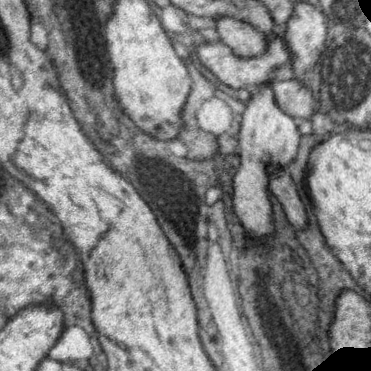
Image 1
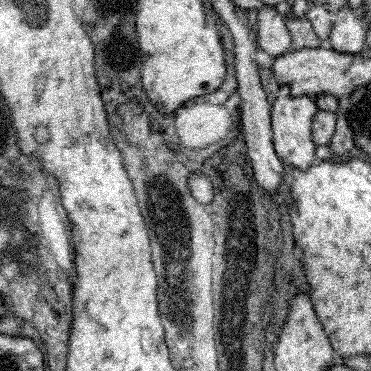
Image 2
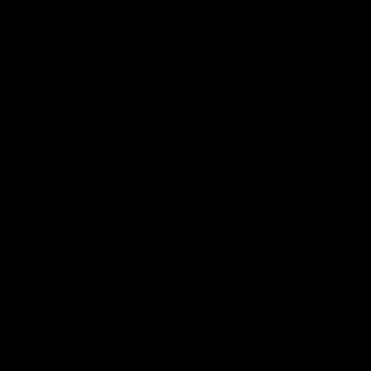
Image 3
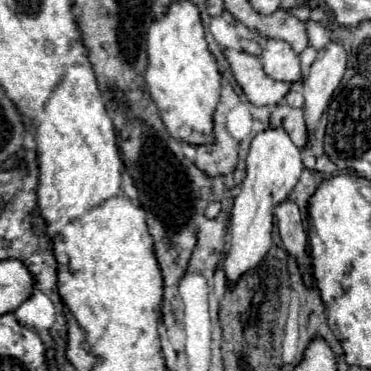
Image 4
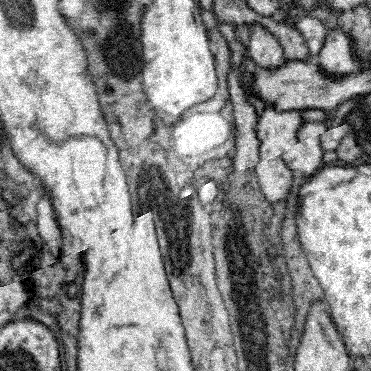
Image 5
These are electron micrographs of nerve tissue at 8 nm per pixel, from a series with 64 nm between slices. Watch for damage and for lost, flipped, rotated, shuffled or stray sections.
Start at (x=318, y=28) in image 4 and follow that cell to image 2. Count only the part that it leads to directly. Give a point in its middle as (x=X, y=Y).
(x=323, y=21)

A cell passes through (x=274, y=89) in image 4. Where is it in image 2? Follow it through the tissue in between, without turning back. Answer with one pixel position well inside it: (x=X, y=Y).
(x=307, y=73)

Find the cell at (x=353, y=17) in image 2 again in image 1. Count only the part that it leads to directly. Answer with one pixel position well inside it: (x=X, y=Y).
(x=307, y=29)

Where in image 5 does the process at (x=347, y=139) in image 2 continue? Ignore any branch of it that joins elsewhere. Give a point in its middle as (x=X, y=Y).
(x=349, y=151)

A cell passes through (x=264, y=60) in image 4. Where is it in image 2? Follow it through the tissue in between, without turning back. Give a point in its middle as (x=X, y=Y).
(x=273, y=36)

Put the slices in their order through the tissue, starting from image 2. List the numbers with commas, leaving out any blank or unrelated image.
2, 5, 1, 4

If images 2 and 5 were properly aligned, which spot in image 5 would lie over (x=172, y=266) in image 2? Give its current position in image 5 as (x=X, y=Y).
(x=177, y=262)

